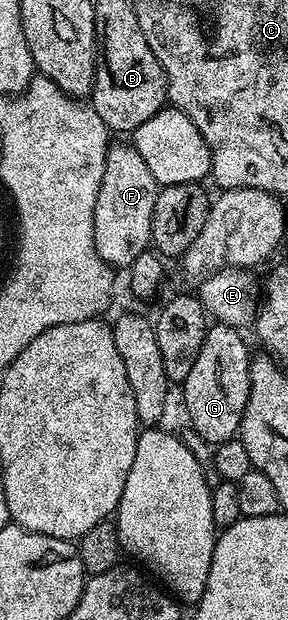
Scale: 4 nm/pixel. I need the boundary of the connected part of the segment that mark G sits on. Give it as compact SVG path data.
M210 324L205 330L203 347L199 347L199 359L195 359L195 367L191 367L191 375L187 375L183 383L189 421L210 447L234 440L240 434L243 411L251 391L251 352L237 333L240 332L232 325Z

